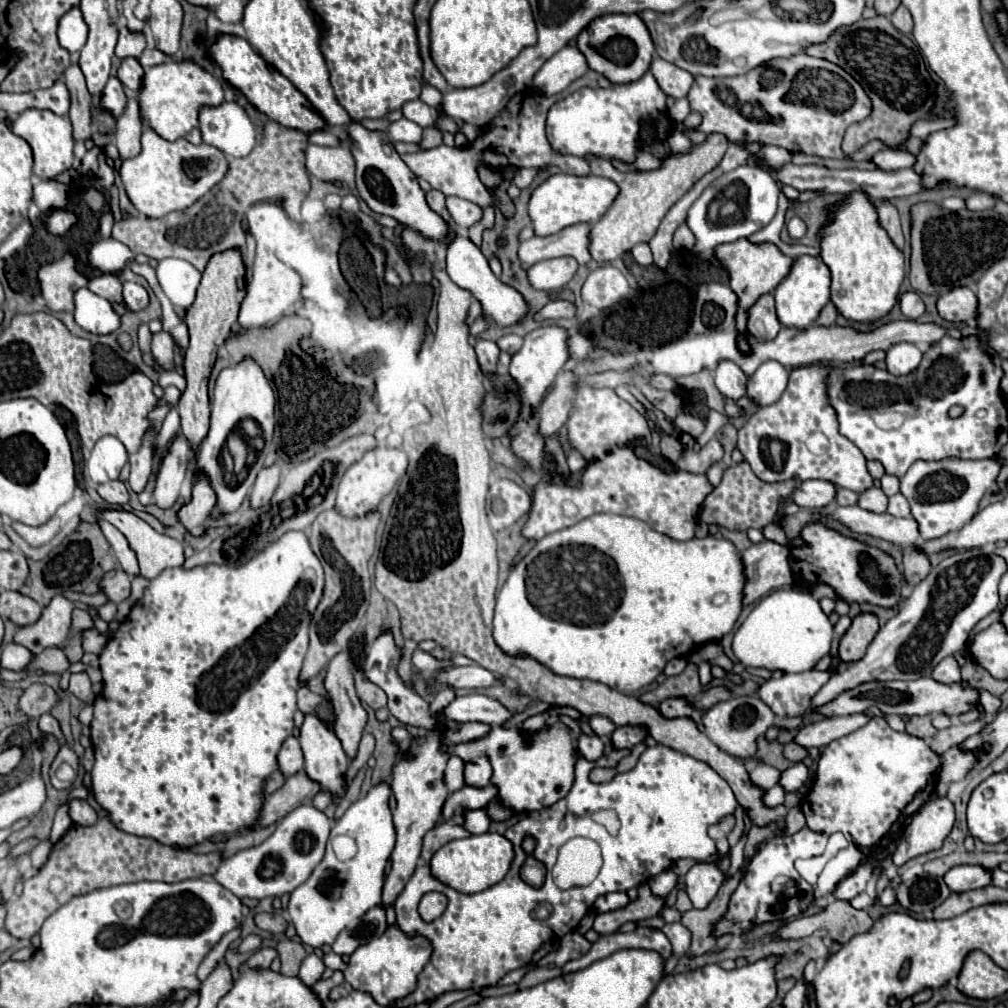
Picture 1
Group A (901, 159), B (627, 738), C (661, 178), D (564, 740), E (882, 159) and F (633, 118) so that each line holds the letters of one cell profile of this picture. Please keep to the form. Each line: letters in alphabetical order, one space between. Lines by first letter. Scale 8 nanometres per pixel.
A E
B
C
D
F

